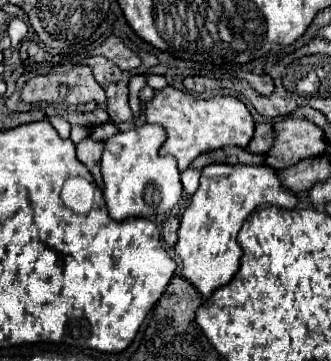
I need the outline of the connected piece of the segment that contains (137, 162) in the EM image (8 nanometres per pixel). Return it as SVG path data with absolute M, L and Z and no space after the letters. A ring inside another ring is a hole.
M142 124L132 130L120 132L104 142L102 176L104 176L104 200L114 220L126 220L134 216L150 218L154 214L168 212L182 194L182 182L177 162L172 155L160 155L160 148L168 138L164 126Z

